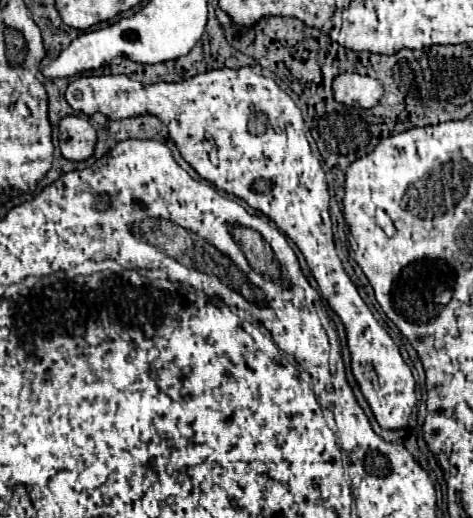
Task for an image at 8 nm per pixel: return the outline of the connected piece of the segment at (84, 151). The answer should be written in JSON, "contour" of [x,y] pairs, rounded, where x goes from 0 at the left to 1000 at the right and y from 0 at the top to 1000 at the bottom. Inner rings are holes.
{"contour":[[[137,226],[125,237],[125,288],[146,311],[180,311],[197,299],[205,280],[201,245],[175,226]]]}

